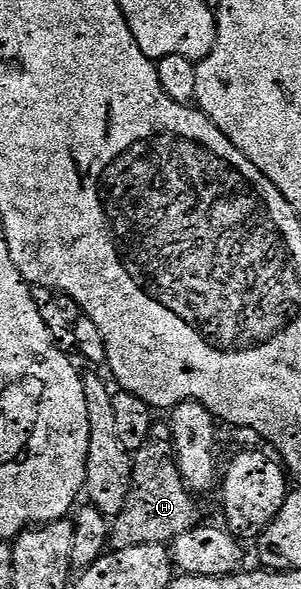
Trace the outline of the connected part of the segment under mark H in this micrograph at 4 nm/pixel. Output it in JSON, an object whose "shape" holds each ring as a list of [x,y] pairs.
{"shape":[[[149,438],[135,448],[132,485],[138,487],[130,487],[124,508],[111,524],[110,543],[113,548],[132,547],[136,543],[168,545],[201,522],[196,515],[196,508],[188,500],[192,492],[180,476],[171,442],[167,438],[154,438]]]}

